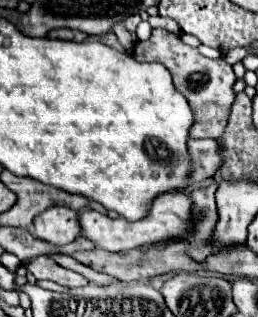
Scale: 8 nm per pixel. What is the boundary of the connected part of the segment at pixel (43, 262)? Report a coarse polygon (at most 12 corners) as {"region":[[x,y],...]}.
{"region":[[50,256],[24,266],[36,280],[54,280],[72,288],[88,284],[84,276],[62,268]]}

